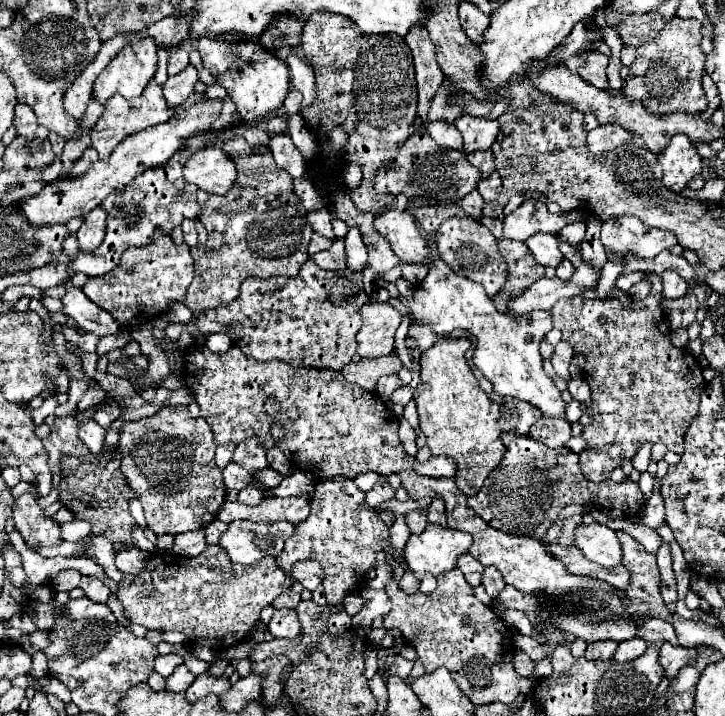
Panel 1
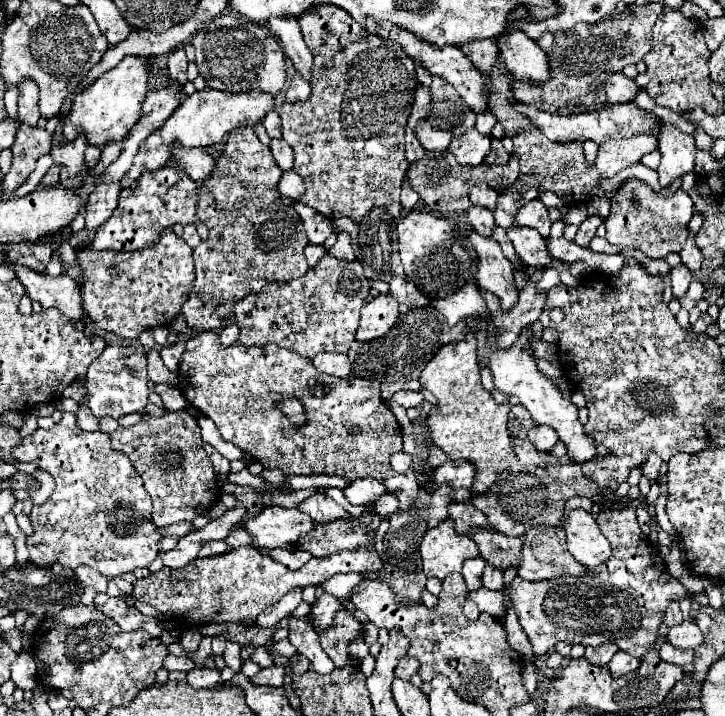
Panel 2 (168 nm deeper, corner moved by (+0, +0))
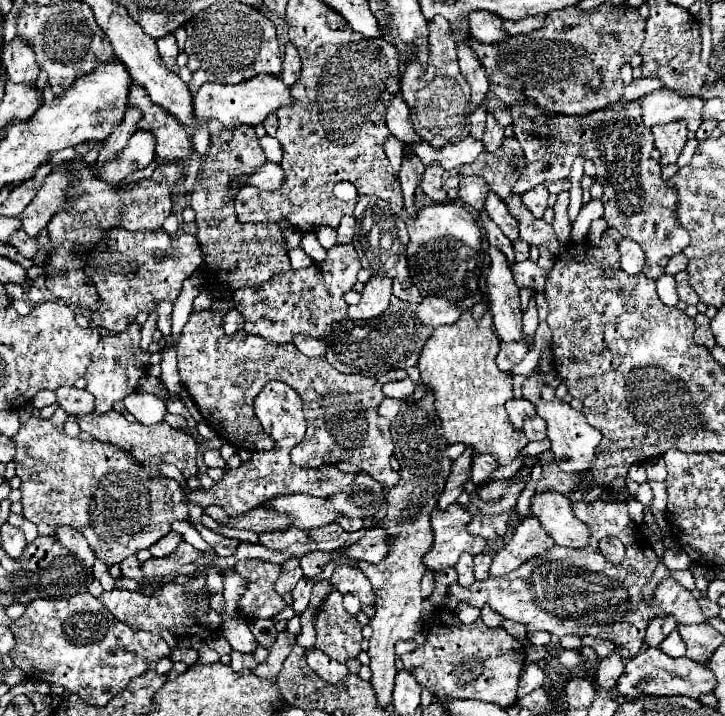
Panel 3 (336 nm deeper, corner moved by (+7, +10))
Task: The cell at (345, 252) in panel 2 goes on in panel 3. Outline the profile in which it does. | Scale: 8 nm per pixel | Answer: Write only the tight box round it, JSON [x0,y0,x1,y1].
[337,216,355,244]

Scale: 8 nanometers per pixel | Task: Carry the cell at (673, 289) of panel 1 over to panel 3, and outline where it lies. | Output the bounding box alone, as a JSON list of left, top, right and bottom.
[665,254,687,276]

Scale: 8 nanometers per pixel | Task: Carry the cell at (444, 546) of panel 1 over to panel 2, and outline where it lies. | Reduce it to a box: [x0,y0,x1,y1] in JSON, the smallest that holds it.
[420,522,478,578]

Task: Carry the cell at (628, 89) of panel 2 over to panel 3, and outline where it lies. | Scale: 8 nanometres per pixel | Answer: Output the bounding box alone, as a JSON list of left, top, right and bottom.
[623,78,663,100]

